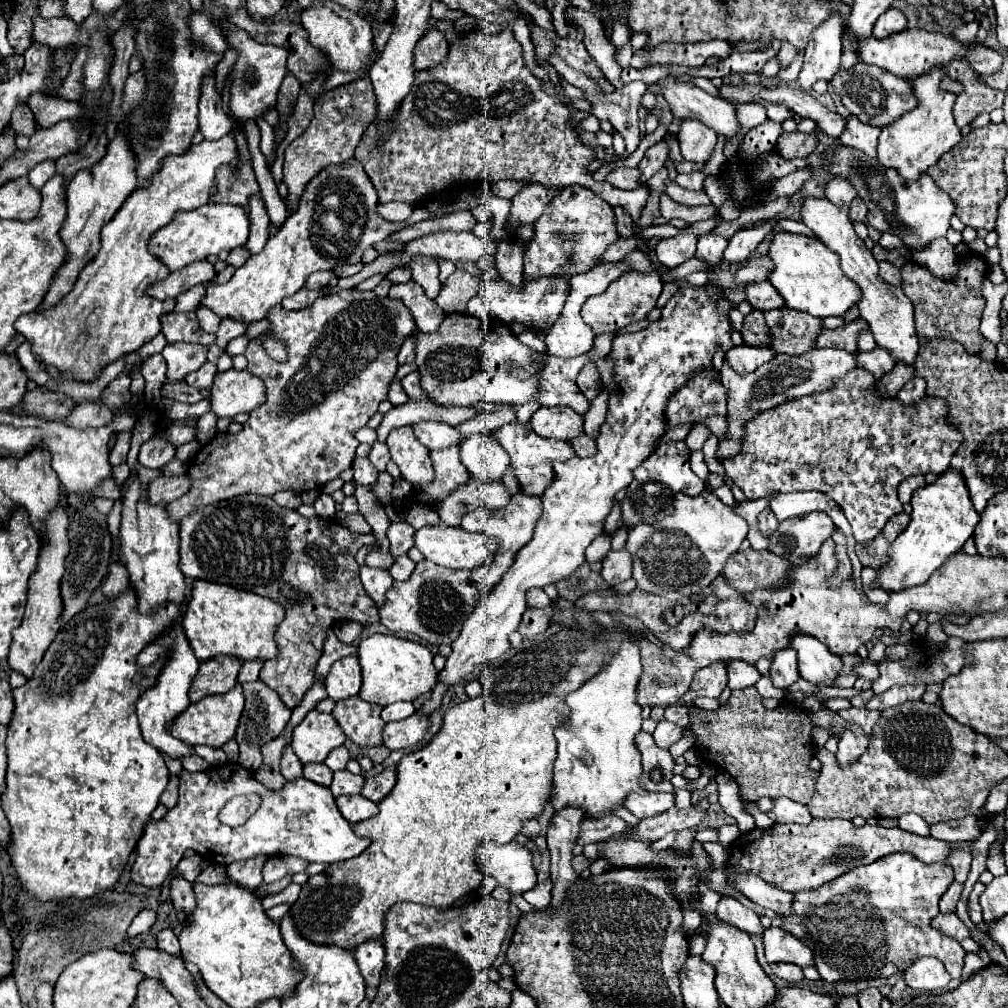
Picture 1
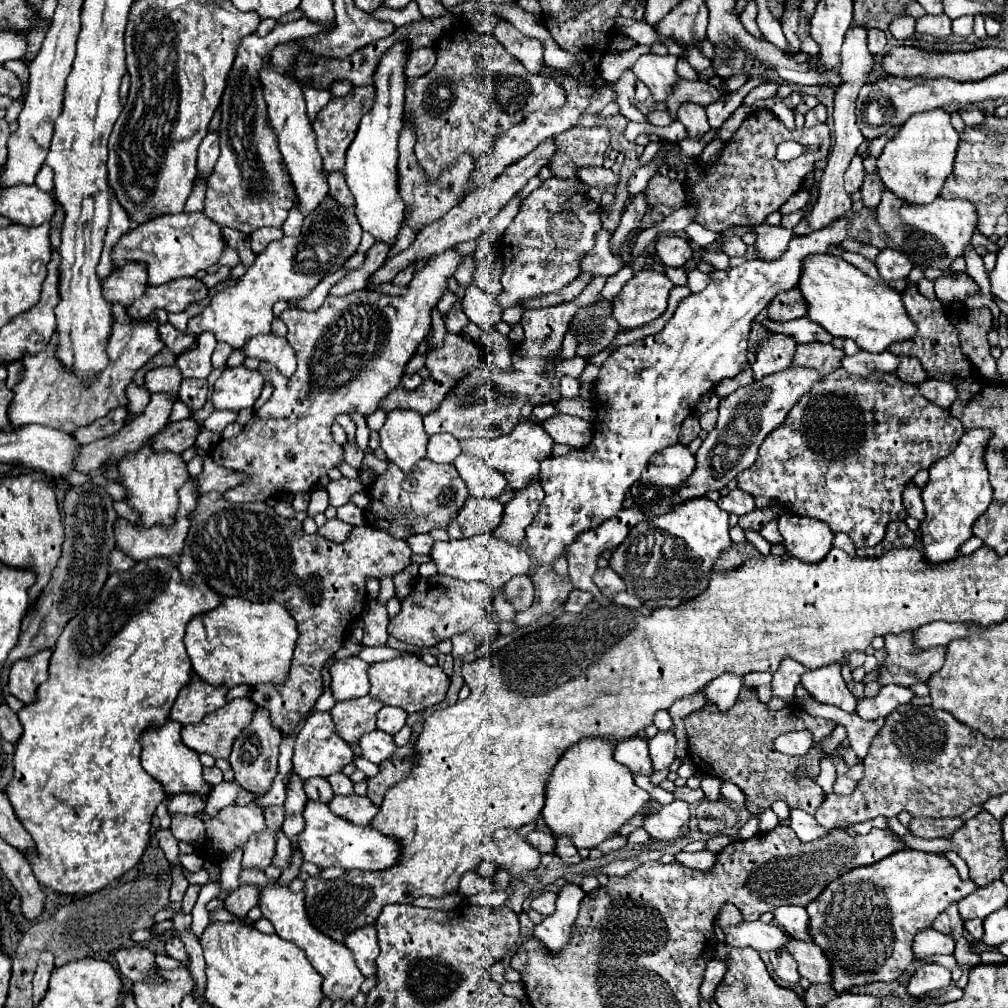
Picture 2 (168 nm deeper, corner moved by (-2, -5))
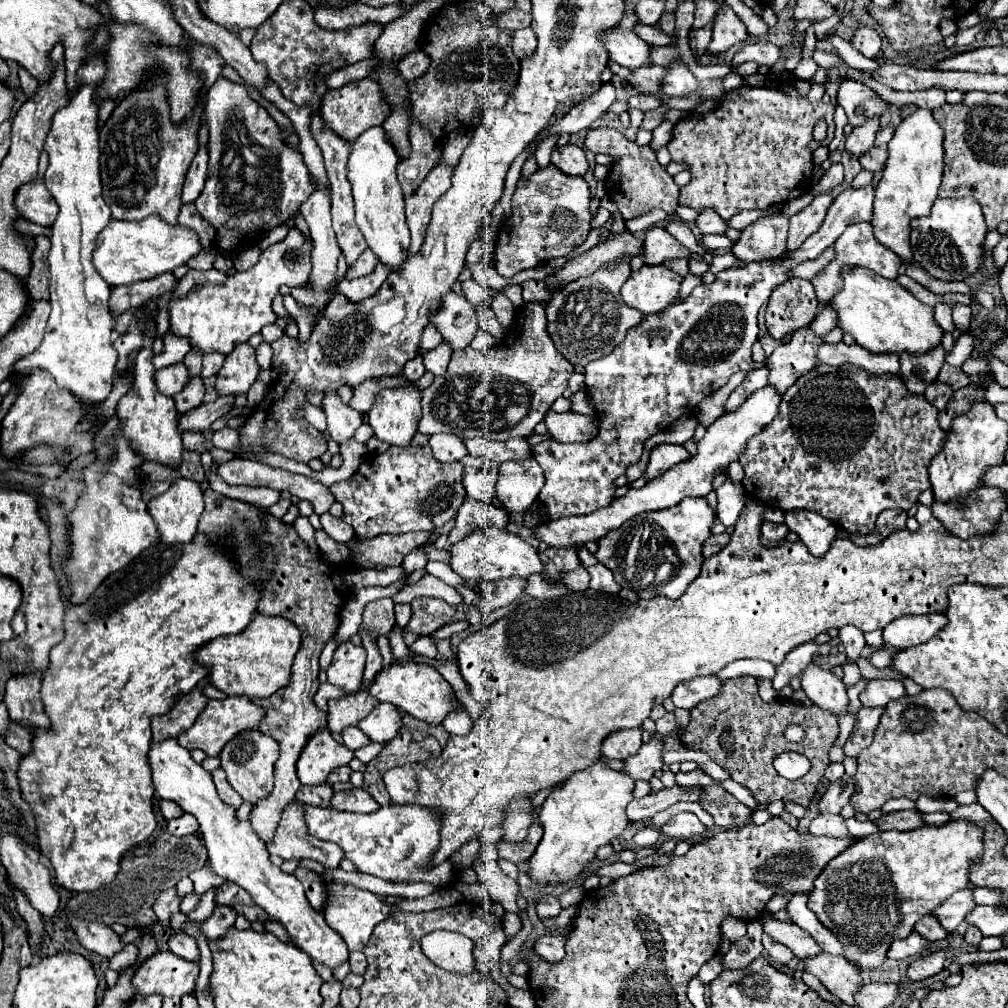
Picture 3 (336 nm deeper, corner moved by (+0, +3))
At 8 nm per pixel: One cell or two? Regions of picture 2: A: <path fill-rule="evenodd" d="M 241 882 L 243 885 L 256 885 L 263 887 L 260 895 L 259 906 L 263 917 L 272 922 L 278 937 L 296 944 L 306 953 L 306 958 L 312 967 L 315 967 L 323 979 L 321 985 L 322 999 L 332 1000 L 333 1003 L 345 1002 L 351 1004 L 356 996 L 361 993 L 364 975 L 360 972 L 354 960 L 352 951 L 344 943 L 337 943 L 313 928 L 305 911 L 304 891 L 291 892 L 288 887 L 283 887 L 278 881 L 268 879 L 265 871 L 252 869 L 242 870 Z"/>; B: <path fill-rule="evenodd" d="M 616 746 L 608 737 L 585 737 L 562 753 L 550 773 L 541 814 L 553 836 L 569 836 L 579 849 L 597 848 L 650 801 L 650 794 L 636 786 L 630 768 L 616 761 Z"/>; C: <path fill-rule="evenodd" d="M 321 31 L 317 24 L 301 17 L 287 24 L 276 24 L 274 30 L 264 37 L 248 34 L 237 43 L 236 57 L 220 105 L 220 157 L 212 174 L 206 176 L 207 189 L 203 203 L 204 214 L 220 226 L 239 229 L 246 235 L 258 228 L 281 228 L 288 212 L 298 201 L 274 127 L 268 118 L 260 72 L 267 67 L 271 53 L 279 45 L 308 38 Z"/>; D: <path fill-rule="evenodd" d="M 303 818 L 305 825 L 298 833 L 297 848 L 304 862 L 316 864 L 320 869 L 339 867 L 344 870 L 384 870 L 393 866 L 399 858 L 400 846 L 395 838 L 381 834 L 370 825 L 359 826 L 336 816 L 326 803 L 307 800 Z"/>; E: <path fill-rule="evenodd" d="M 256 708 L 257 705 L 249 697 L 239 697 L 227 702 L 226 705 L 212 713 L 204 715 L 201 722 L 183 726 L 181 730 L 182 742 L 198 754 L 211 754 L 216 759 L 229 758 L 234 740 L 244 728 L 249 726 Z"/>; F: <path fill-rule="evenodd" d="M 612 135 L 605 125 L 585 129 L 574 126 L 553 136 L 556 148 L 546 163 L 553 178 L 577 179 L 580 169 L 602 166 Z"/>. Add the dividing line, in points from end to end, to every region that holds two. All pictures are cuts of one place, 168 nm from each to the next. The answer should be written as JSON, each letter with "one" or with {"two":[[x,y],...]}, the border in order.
{"A":"one","B":"one","C":"one","D":"one","E":"one","F":"one"}

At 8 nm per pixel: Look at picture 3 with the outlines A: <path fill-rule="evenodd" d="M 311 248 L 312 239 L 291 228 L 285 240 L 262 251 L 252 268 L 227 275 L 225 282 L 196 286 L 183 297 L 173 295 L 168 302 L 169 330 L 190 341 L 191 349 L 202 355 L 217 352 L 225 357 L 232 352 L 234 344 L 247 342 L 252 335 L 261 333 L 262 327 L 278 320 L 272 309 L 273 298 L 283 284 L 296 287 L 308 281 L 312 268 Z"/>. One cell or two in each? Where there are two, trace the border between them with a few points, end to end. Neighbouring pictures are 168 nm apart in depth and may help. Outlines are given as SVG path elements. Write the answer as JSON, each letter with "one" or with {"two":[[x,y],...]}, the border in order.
{"A":"one"}

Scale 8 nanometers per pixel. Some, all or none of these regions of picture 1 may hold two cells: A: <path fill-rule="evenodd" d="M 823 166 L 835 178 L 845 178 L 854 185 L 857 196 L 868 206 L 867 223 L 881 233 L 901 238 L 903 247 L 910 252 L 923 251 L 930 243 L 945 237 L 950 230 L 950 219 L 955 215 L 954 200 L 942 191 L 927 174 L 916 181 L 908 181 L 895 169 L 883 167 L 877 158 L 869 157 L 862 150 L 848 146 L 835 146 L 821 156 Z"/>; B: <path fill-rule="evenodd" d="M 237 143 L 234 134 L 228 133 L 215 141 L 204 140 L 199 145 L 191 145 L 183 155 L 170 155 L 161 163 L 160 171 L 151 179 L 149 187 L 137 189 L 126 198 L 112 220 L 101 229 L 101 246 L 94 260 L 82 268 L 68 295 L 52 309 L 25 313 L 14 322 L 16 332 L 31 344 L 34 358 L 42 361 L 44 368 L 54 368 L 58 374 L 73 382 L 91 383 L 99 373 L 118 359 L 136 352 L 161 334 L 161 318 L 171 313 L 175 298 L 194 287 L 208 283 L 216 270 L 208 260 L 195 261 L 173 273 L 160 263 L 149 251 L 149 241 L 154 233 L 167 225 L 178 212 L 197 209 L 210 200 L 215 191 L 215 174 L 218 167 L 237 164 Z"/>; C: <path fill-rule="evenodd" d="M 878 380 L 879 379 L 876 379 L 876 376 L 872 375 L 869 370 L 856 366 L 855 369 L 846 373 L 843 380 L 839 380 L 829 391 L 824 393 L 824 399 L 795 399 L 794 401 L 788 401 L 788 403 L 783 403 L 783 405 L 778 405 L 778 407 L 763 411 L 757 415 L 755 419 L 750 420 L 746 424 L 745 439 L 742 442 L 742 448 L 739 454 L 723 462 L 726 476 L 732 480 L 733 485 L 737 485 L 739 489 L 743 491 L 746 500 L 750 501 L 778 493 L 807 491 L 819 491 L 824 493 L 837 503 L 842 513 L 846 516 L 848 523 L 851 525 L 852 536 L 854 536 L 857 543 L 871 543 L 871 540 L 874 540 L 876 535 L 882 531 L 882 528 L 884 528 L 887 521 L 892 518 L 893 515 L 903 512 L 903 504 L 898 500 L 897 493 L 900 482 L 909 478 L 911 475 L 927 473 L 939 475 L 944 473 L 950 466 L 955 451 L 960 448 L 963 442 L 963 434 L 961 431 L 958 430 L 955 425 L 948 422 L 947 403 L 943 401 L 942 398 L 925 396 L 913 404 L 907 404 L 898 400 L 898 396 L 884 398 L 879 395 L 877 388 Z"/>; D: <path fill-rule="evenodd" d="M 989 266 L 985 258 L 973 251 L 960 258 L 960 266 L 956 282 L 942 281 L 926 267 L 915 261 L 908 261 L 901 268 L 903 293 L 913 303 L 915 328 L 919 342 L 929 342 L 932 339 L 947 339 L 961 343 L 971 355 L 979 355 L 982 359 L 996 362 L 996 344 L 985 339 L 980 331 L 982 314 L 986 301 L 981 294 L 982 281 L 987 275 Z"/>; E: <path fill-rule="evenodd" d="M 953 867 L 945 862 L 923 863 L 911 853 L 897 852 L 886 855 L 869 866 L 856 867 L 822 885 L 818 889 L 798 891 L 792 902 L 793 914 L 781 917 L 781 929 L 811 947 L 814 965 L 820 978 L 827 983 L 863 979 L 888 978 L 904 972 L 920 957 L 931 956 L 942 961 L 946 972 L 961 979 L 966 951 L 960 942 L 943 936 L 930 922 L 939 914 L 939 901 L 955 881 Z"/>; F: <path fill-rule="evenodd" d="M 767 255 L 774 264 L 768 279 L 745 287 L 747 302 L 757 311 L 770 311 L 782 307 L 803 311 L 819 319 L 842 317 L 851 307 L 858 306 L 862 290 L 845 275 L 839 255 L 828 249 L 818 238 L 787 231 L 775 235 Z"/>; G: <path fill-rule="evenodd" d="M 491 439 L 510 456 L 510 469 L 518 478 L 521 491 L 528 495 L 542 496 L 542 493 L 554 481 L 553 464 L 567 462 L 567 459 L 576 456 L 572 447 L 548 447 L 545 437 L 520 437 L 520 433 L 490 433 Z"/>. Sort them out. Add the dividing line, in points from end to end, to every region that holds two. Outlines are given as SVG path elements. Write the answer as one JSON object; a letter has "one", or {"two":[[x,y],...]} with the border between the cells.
{"A":"one","B":{"two":[[169,273],[154,282],[145,292],[159,300],[165,298],[174,299]]},"C":"one","D":"one","E":"one","F":{"two":[[767,279],[781,296],[785,305]]},"G":"one"}

